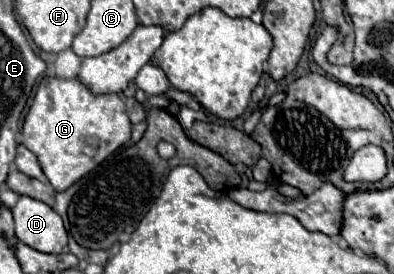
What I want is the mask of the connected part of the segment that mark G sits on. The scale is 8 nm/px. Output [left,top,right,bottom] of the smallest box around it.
[24,78,130,192]

